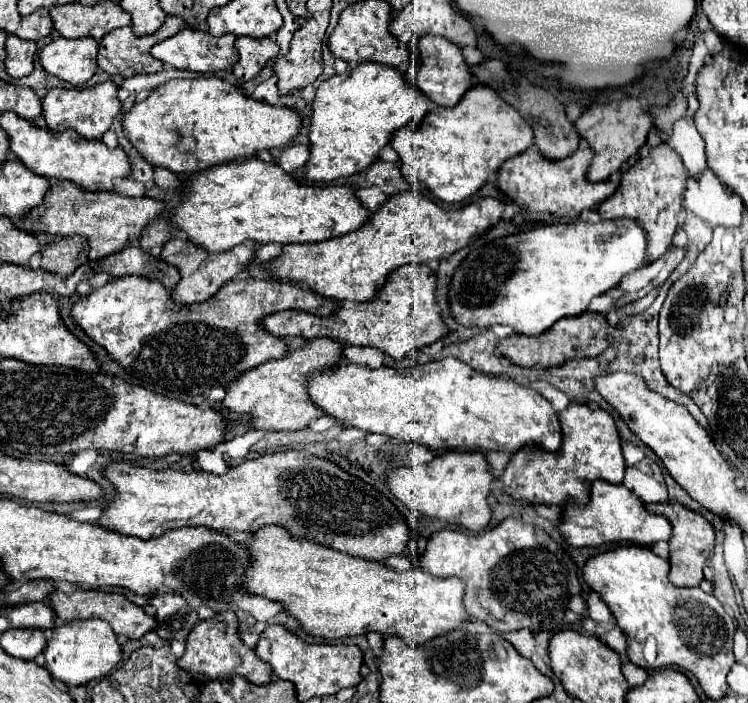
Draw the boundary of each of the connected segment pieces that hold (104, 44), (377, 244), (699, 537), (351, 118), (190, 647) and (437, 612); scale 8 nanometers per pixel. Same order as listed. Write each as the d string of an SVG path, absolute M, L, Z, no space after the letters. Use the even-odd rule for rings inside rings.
M168 16L166 22L152 34L152 36L136 36L132 32L130 26L124 26L120 30L112 30L108 36L102 38L100 48L98 48L98 66L108 72L108 74L124 74L124 72L136 72L136 74L154 74L160 72L164 68L164 62L152 58L150 48L170 36L174 36L176 32L180 32L184 28L184 20L180 20L180 16Z
M400 192L390 196L362 228L314 244L290 244L282 256L268 264L272 278L308 282L314 292L336 300L368 302L386 284L388 274L406 264L450 258L454 252L472 244L474 236L486 234L502 220L506 202L500 198L480 198L462 208L442 208L428 196Z
M648 504L646 506L650 512L654 514L662 514L670 520L674 532L672 532L672 538L670 538L670 582L680 586L680 588L696 588L700 586L700 582L704 580L704 564L708 562L710 558L710 552L714 550L716 546L716 532L714 532L714 526L700 514L688 510L686 506L682 504Z
M364 62L344 74L324 80L312 106L306 178L328 184L336 178L362 172L376 160L376 154L390 144L396 130L408 122L420 122L428 108L428 96L422 96L418 88L412 88L412 84L404 80L400 70L388 64Z
M220 612L210 620L202 620L188 634L186 652L178 660L182 670L188 670L198 680L230 680L232 676L244 676L254 684L268 684L272 680L272 670L262 662L252 648L248 648L238 634L238 618L234 612Z
M262 526L252 544L252 566L244 576L244 588L250 594L264 596L276 602L282 602L286 612L298 618L306 632L318 638L344 638L360 636L368 632L380 632L384 636L400 636L408 644L424 644L438 636L444 636L454 630L462 630L470 624L470 616L464 608L464 582L460 578L436 578L430 572L412 568L408 572L396 572L374 560L364 560L348 556L344 552L332 550L318 542L306 538L294 538L282 526Z

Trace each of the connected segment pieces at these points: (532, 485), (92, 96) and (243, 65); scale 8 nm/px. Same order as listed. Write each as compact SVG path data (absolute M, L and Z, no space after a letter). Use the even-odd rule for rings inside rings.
M572 402L566 410L558 412L563 441L560 450L546 452L534 446L526 446L512 456L512 462L502 472L506 494L516 500L526 500L530 504L556 504L566 502L588 504L590 486L594 480L606 480L612 484L622 484L626 474L626 460L622 456L620 434L614 418L596 406Z
M108 80L102 84L96 84L94 88L82 88L82 90L80 88L52 88L42 100L42 108L44 108L46 124L54 132L64 132L72 128L88 140L98 140L112 126L112 120L120 114L122 104L118 100L118 86L112 80Z
M242 36L236 40L238 62L234 64L232 72L238 80L252 80L264 64L278 54L278 44L270 38L248 38Z

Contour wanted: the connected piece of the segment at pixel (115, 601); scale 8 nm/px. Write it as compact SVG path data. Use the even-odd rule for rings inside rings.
M56 590L48 596L48 602L50 602L52 610L56 612L56 616L62 618L64 622L100 618L100 620L106 620L116 634L122 634L130 640L140 640L146 632L156 628L156 618L152 614L148 614L144 608L126 600L122 594L110 594L110 592L100 592L100 590L78 590L74 594L64 594L64 592Z

